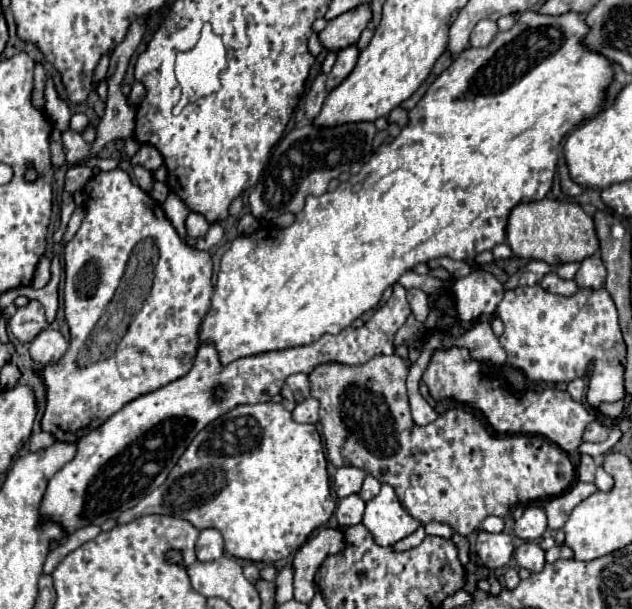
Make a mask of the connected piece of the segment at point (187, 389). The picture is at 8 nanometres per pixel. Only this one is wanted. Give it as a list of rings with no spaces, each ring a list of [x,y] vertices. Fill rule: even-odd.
[[[395,284],[389,302],[379,308],[361,328],[349,326],[337,336],[325,334],[307,346],[239,358],[229,366],[219,362],[217,350],[211,344],[199,346],[189,374],[129,402],[103,426],[91,430],[77,442],[75,458],[49,480],[47,494],[41,502],[43,520],[59,524],[63,532],[71,536],[83,526],[101,526],[105,520],[117,518],[111,514],[133,508],[141,498],[165,482],[173,464],[177,464],[181,452],[185,452],[189,446],[189,440],[193,440],[193,436],[197,436],[197,432],[201,432],[217,416],[225,414],[237,404],[259,404],[271,400],[281,392],[287,376],[297,372],[309,374],[319,364],[341,362],[357,366],[365,364],[377,354],[393,354],[393,336],[405,324],[409,314],[411,308],[405,300],[405,288]],[[241,366],[259,368],[241,370]],[[215,386],[221,388],[219,402],[213,398]]]

